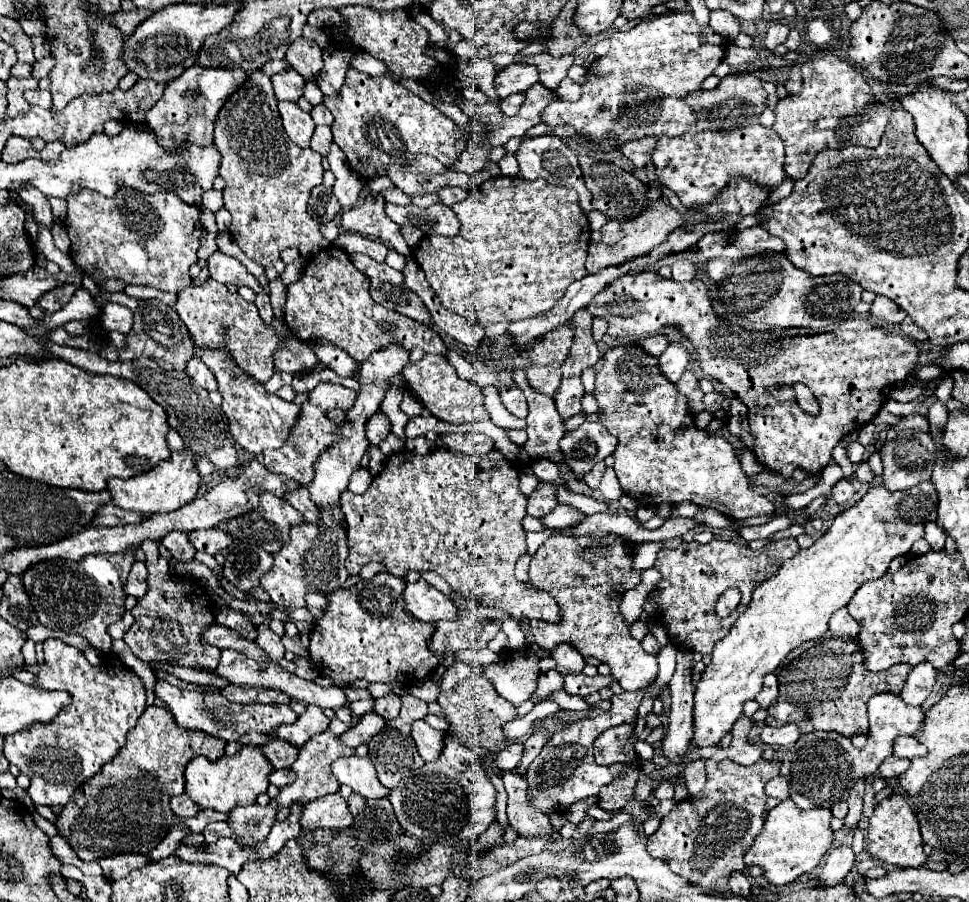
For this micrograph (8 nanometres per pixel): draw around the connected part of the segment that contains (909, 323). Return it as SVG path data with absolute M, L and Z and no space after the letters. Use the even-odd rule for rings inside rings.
M905 319L903 323L901 323L901 331L905 333L905 335L909 335L909 337L913 337L913 339L917 339L919 343L925 343L927 341L927 335L925 335L925 331L921 331L915 323L913 323L913 319Z

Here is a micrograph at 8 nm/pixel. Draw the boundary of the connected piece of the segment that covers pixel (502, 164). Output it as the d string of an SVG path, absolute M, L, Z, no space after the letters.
M507 153L501 161L499 161L499 169L501 169L501 175L505 177L515 177L519 173L519 165L517 165L517 159L513 153Z

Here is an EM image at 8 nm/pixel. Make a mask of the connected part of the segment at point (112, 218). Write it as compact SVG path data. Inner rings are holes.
M121 187L113 197L105 197L95 191L79 191L65 201L65 229L69 231L71 239L71 259L95 281L101 281L103 277L119 277L127 285L147 285L171 293L179 293L191 284L189 267L198 261L197 251L203 231L199 207L187 205L179 195L173 193L145 195L141 191L133 191L131 187Z

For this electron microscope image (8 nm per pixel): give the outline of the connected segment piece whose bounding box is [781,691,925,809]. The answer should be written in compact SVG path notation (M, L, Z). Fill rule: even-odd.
M877 693L869 699L869 739L863 749L855 749L851 739L839 733L807 733L803 735L781 759L781 775L789 777L791 799L801 809L833 807L837 801L847 799L849 789L861 777L873 775L881 761L893 755L893 741L899 735L915 735L925 719L923 707L907 705L901 695Z

